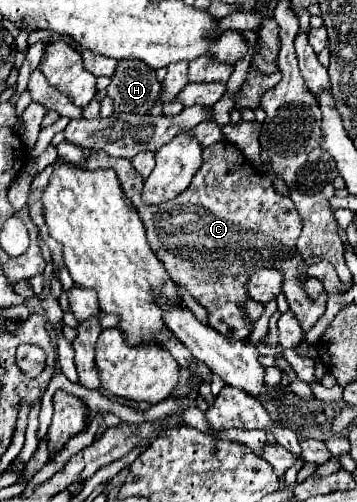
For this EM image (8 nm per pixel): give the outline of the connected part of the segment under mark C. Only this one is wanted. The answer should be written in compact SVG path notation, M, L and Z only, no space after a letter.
M217 142L203 148L203 168L193 176L191 186L175 200L167 200L159 206L143 204L143 180L135 176L129 160L115 160L105 156L105 152L93 152L85 166L89 170L113 168L117 172L123 192L131 198L145 224L151 250L159 256L169 276L185 286L207 310L207 324L223 336L237 340L249 338L251 328L245 322L241 304L247 300L247 278L259 268L277 268L283 272L281 292L303 332L309 332L323 316L327 292L323 290L317 298L309 298L301 284L307 272L295 242L303 224L293 200L279 196L271 178L259 174L231 142Z

